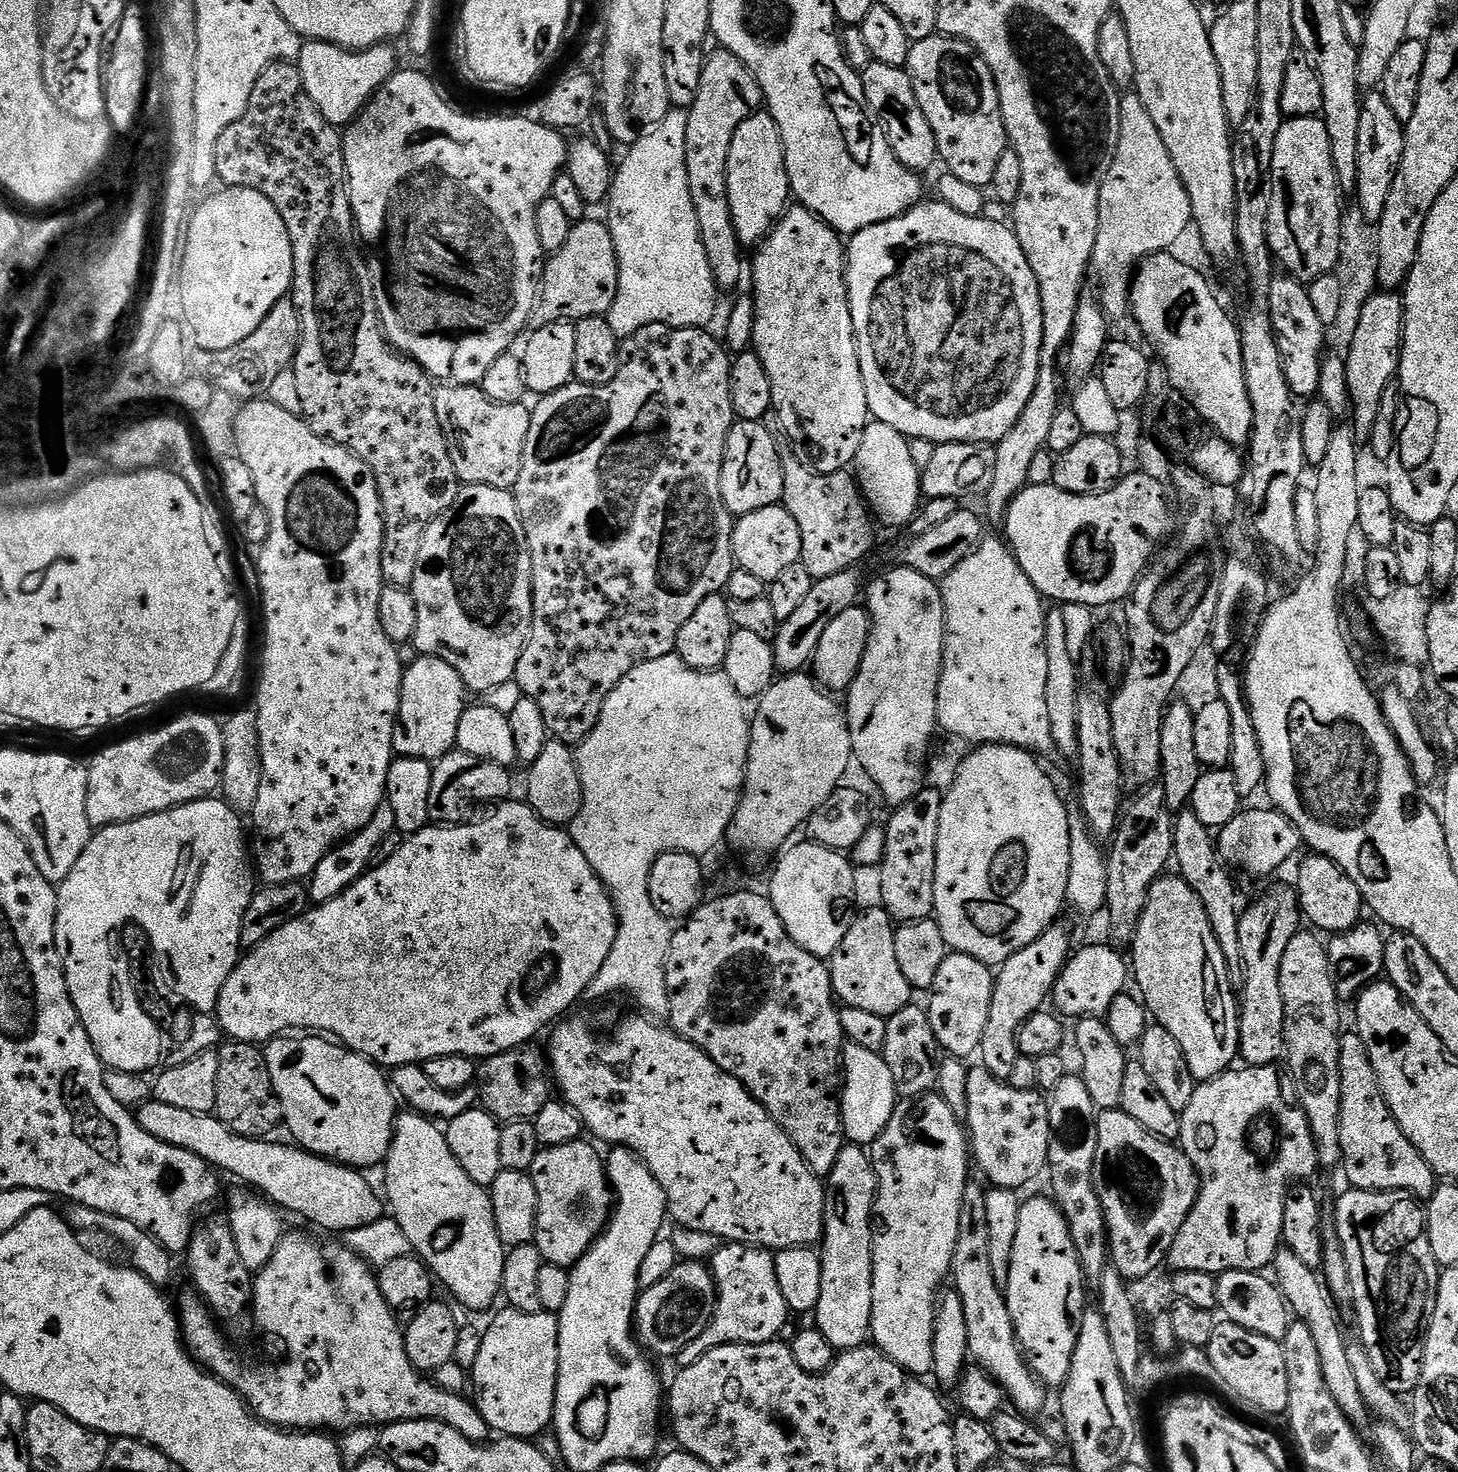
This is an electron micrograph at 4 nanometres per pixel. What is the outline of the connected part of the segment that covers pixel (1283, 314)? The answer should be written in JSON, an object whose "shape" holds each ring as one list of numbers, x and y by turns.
{"shape":[[1291,274,1273,275,1270,282,1268,313,1272,319,1272,329,1276,335,1278,350,1282,354,1286,382,1290,386,1293,397,1315,397,1320,390,1322,362,1326,355,1326,347,1324,348,1326,325,1314,311,1314,306,1308,297,1307,287]]}

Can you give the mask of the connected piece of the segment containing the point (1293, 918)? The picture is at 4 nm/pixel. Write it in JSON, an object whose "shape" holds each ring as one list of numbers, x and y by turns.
{"shape":[[1291,883,1276,884,1257,904,1243,909,1238,938,1242,942,1244,959,1244,983,1240,1009,1239,1059,1250,1068,1267,1068,1275,1065,1276,1059,1285,1055,1284,1007,1282,986,1278,982,1278,970,1282,966,1282,954,1290,938,1302,928,1300,898]]}

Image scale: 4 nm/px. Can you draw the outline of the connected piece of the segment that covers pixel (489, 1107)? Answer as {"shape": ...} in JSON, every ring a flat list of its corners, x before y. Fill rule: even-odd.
{"shape":[[521,1046,506,1050,497,1056,489,1056,478,1068,478,1104,497,1122,510,1120,535,1120,538,1110,553,1099,554,1081,543,1047]]}

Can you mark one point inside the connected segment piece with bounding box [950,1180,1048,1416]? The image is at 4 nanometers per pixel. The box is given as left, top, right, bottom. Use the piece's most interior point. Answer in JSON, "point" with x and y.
{"point":[992,1342]}

